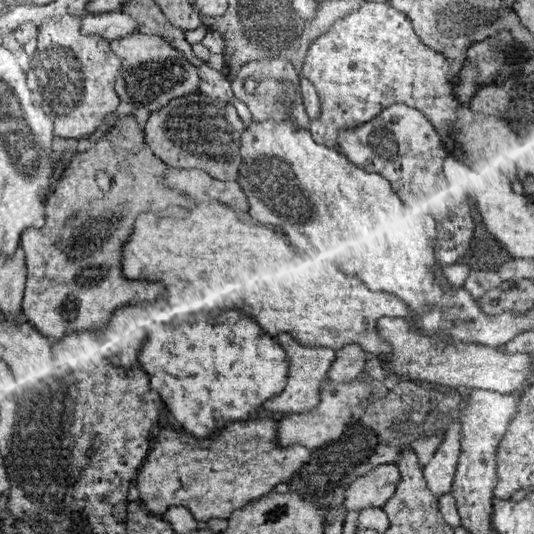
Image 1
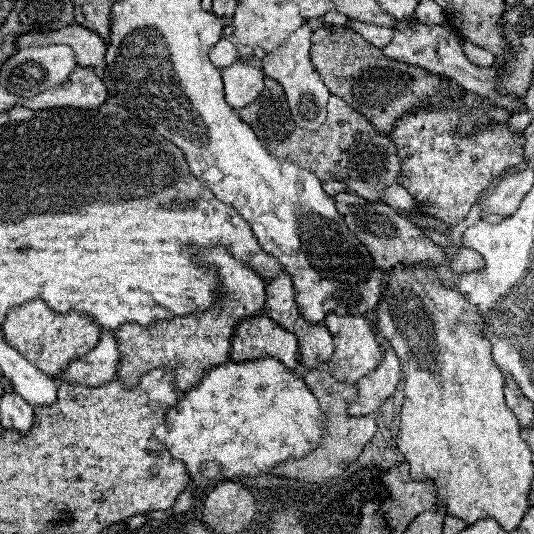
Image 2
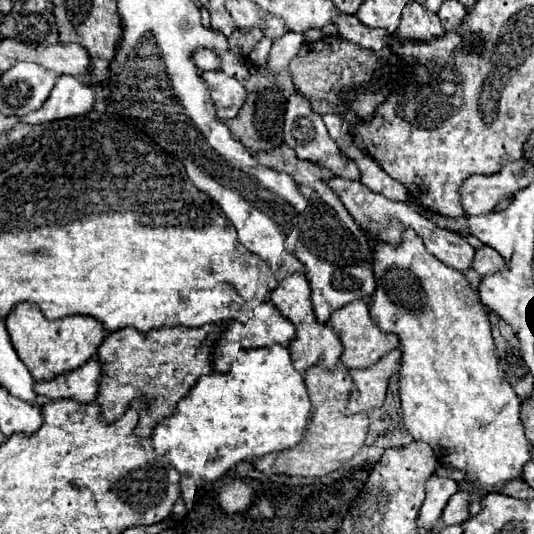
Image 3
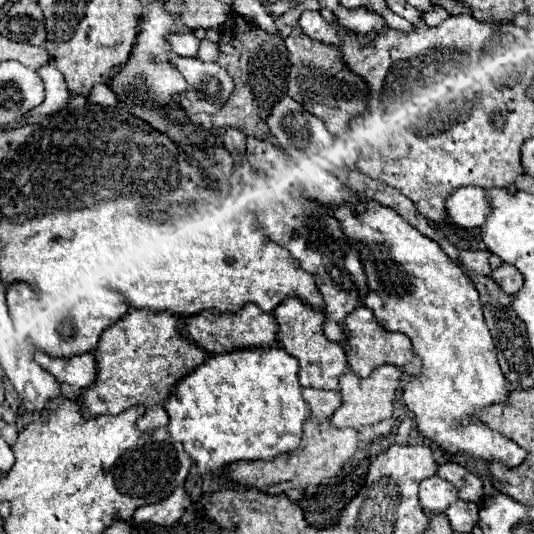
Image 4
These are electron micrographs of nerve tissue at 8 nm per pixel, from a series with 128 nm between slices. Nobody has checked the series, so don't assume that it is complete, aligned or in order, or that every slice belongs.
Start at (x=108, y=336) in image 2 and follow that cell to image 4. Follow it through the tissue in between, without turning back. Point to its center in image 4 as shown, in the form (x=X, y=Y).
(x=81, y=371)

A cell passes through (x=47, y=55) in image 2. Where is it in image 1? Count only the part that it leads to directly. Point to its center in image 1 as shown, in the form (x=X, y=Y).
(x=11, y=167)

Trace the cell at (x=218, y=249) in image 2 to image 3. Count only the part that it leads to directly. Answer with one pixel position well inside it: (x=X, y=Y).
(x=163, y=367)

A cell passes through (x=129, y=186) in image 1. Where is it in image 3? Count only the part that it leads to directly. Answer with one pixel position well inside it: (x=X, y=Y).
(x=48, y=348)

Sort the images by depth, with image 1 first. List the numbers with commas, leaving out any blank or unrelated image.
1, 4, 3, 2

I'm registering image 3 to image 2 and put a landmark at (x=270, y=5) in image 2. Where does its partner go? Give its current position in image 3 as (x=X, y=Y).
(x=266, y=17)

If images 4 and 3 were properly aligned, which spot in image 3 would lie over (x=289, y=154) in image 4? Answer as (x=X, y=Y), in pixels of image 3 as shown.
(x=292, y=159)

